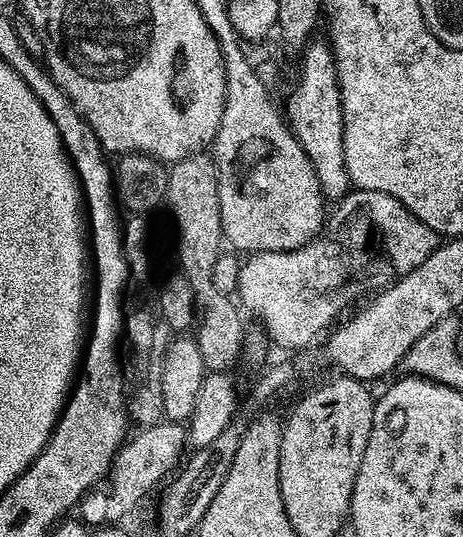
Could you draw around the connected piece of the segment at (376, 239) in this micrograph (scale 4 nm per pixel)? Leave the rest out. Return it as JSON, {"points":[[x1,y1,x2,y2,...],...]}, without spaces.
{"points":[[356,188,340,197,336,208,331,209,320,233,306,246,298,246,285,252,254,252,238,270,238,300,245,309,249,308,260,319,259,327,280,348,304,350,315,345,315,340,325,335,333,325,332,319,343,308,348,308,359,296,367,297,393,283,394,274,403,274,421,266,430,254,442,244,442,238,426,222,414,218,402,202,382,194,378,190]]}

